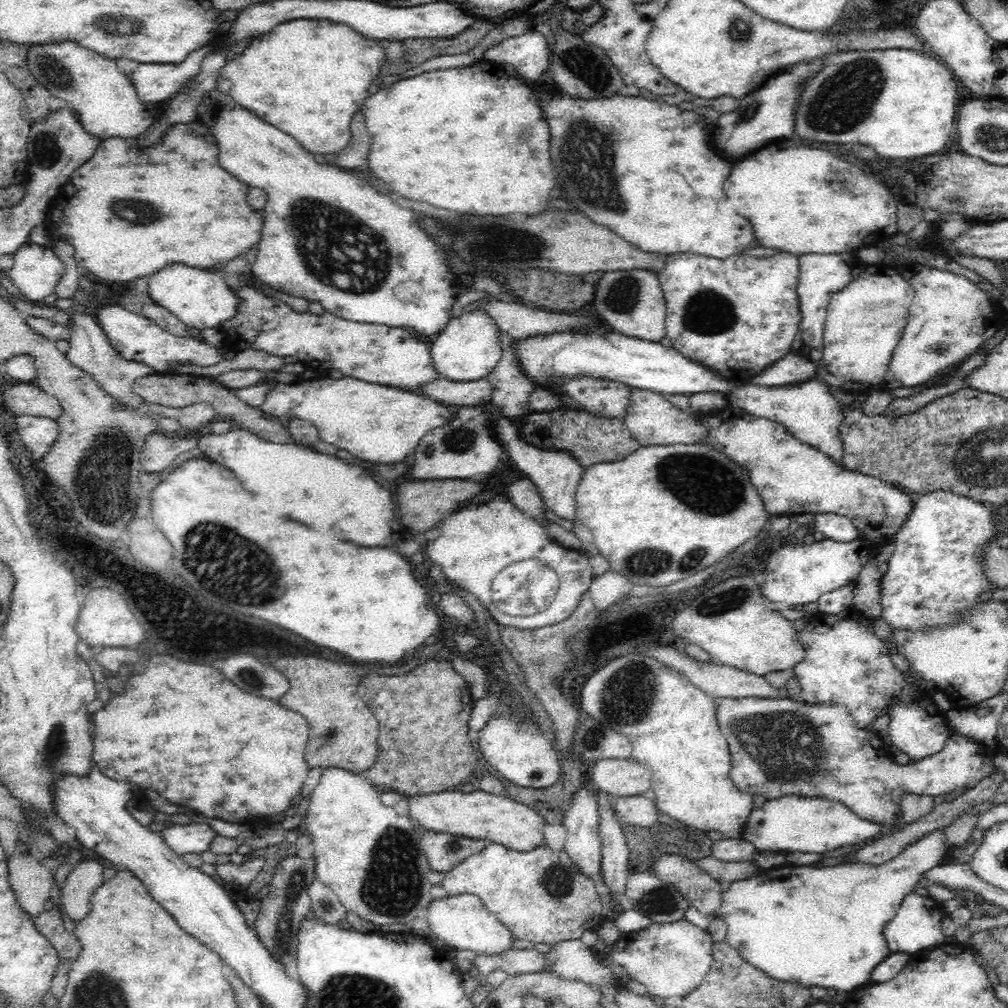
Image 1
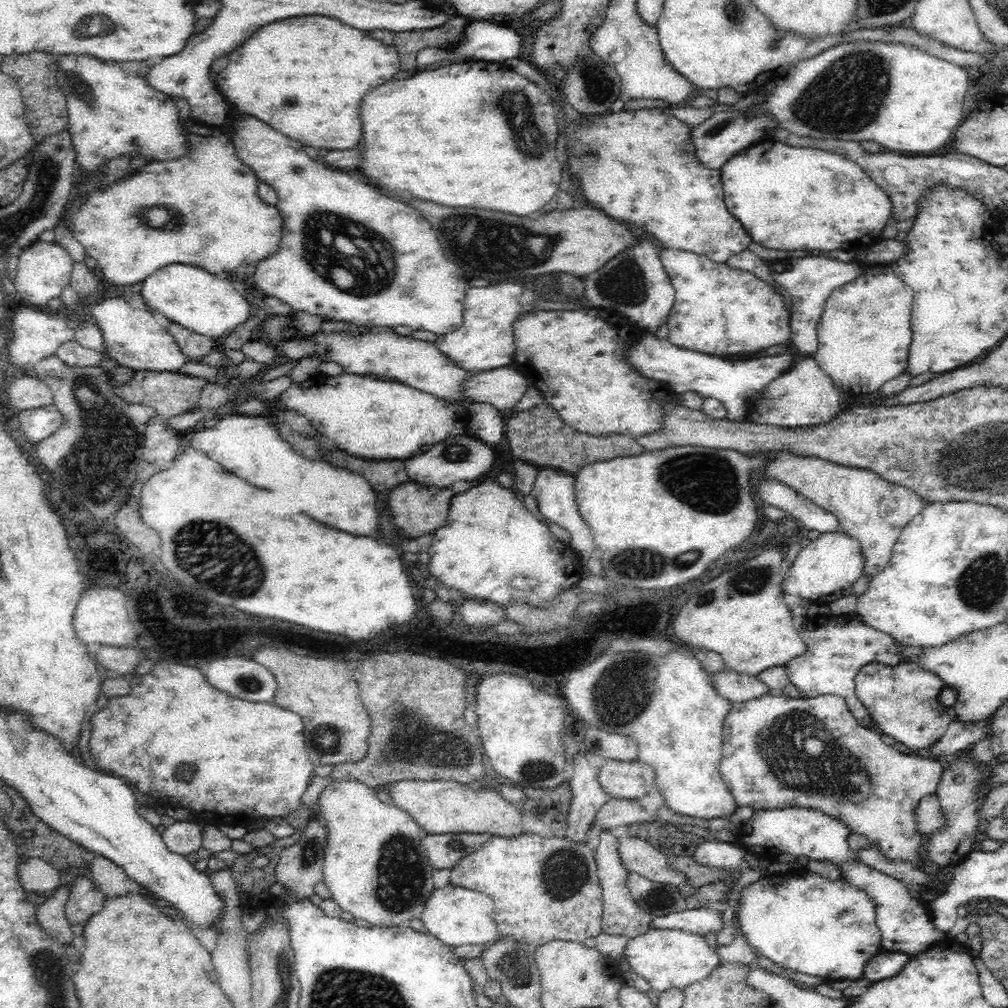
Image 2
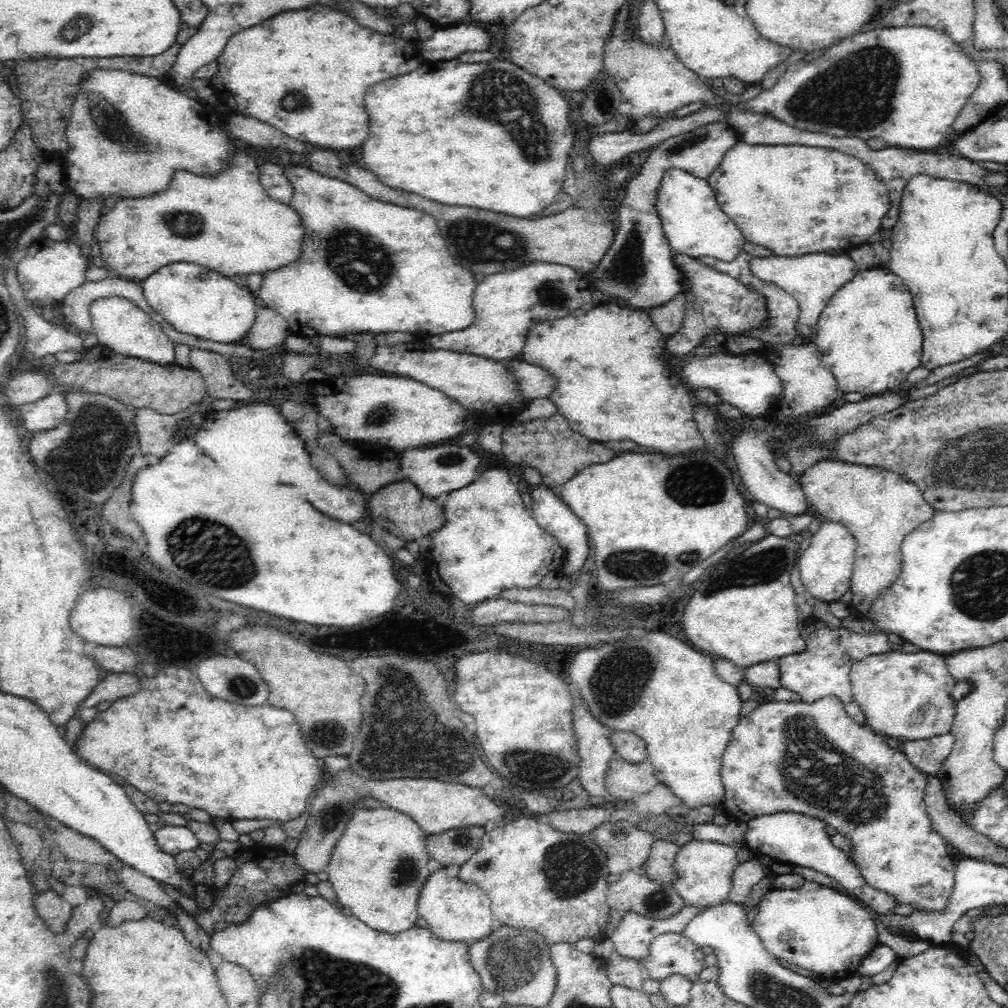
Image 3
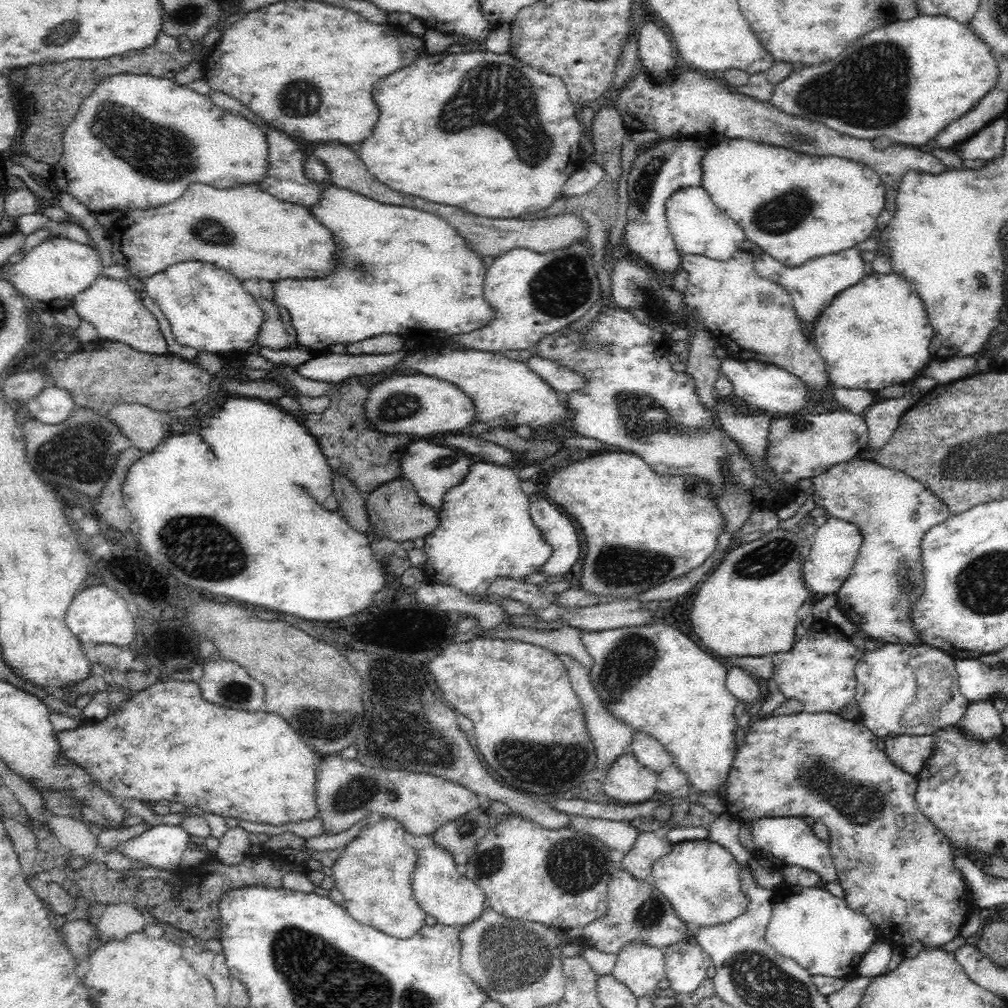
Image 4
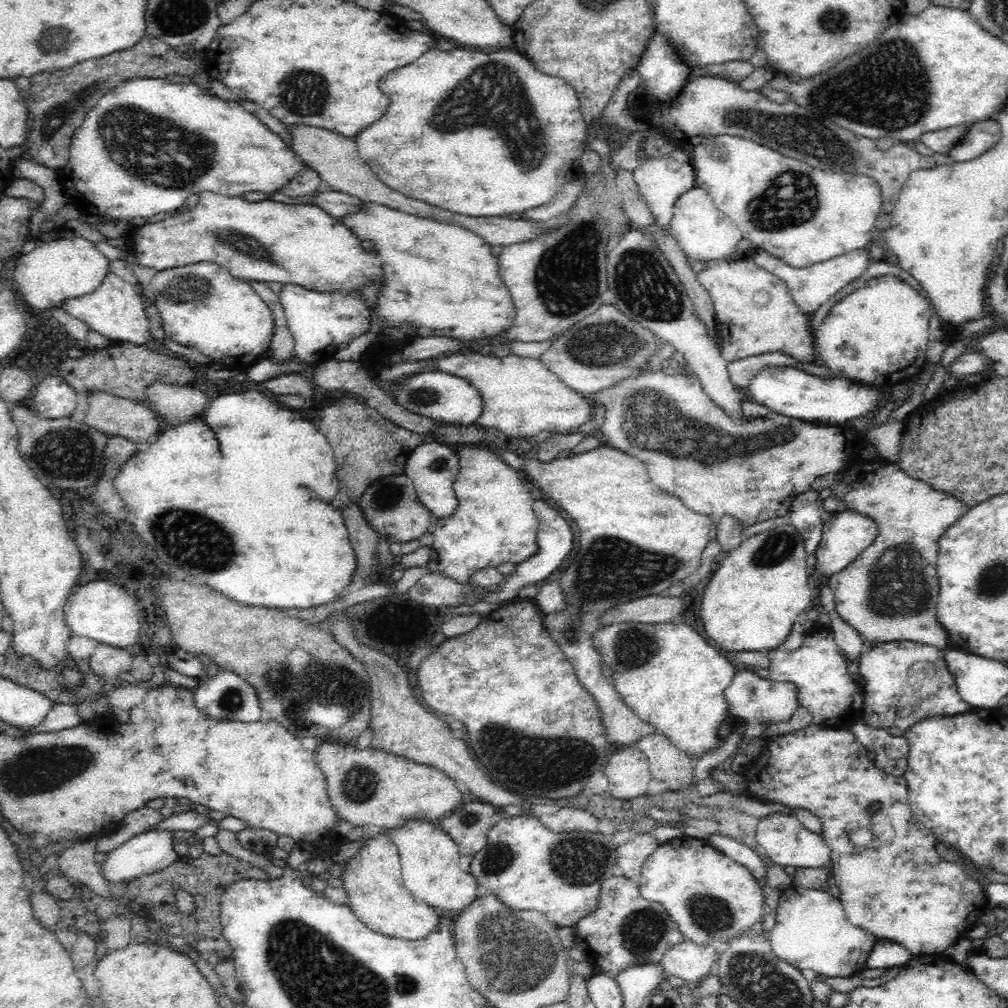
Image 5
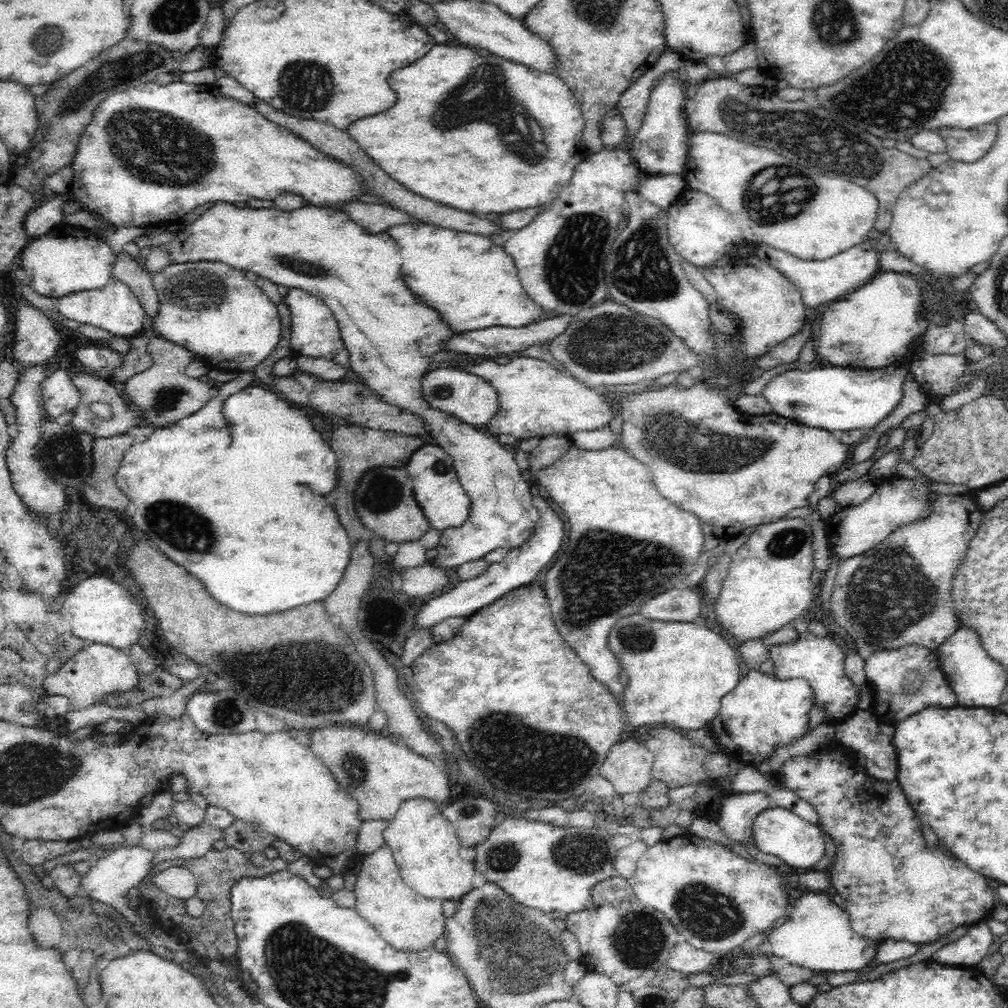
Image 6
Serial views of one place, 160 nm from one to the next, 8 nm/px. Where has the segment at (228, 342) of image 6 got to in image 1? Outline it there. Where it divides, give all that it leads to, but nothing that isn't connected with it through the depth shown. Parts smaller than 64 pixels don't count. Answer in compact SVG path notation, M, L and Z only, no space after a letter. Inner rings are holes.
M177 263L178 266L166 266L160 272L149 276L147 293L149 297L177 316L192 329L220 328L221 324L233 319L238 312L236 291L225 280L211 271Z

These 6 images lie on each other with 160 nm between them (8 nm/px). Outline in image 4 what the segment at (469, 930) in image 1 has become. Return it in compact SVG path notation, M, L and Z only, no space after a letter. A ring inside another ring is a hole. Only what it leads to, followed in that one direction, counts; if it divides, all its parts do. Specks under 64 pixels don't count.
M438 843L416 850L416 862L411 874L413 898L425 910L438 920L440 924L461 928L484 910L485 892L470 881L453 859L449 850Z

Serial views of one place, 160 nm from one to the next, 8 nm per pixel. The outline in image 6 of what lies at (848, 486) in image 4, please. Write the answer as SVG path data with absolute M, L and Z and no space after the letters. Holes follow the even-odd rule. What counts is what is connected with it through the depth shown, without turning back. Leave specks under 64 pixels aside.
M964 494L936 495L931 500L933 513L915 523L904 525L879 545L843 560L833 581L829 611L832 619L853 639L862 638L874 651L894 650L918 645L935 650L957 630L957 608L954 607L954 577L965 561L970 541L981 522L982 509Z

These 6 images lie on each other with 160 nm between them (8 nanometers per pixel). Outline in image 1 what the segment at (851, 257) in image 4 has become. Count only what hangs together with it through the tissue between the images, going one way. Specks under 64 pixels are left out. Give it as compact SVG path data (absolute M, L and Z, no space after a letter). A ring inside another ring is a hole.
M806 254L799 257L798 276L794 294L798 295L798 332L790 346L795 353L809 361L822 358L822 330L824 330L826 312L830 297L848 284L854 282L866 269L860 262L848 258L848 254Z

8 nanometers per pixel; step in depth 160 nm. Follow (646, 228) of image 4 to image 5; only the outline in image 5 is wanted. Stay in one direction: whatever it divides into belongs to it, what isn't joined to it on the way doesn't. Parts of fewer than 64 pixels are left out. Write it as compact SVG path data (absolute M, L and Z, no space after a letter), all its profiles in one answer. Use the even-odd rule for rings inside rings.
M684 147L662 158L644 160L637 170L634 170L633 178L650 212L655 216L657 225L668 227L673 217L675 202L687 190L694 188L695 171L690 163L690 153L687 147Z

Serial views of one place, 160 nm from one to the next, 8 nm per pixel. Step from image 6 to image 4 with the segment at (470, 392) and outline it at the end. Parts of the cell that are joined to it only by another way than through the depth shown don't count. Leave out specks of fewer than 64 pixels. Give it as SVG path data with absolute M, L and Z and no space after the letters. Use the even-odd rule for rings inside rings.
M426 374L399 375L385 379L369 390L365 417L377 432L428 436L440 432L468 431L475 421L473 399L456 384Z

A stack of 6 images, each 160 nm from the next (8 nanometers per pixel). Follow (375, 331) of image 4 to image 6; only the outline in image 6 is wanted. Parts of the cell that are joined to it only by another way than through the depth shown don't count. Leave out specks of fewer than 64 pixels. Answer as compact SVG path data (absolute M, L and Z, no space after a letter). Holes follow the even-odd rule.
M412 223L389 228L386 232L400 244L400 254L404 260L402 278L406 278L406 286L410 286L410 292L418 294L424 302L429 302L455 332L482 330L495 326L520 328L547 316L545 310L528 296L525 287L521 285L514 259L506 253L504 247L495 246L489 237L436 225L412 225ZM290 289L283 300L290 309L292 319L291 348L294 353L332 361L339 352L344 350L336 319L324 301L300 289Z

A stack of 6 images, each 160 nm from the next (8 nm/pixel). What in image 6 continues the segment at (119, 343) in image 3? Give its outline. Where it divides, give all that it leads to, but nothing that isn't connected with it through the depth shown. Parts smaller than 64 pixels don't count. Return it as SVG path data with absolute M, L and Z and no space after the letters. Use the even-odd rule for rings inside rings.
M114 276L110 277L106 286L102 288L78 290L78 292L60 296L57 298L57 308L60 314L64 314L66 318L70 318L78 324L92 324L92 326L108 330L110 334L127 339L147 329L145 310L142 308L139 298L127 283Z

